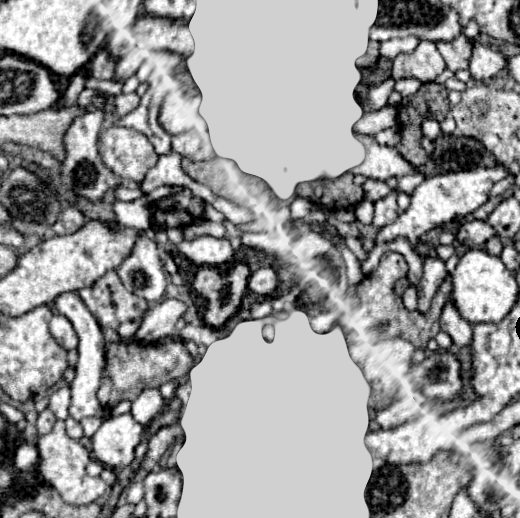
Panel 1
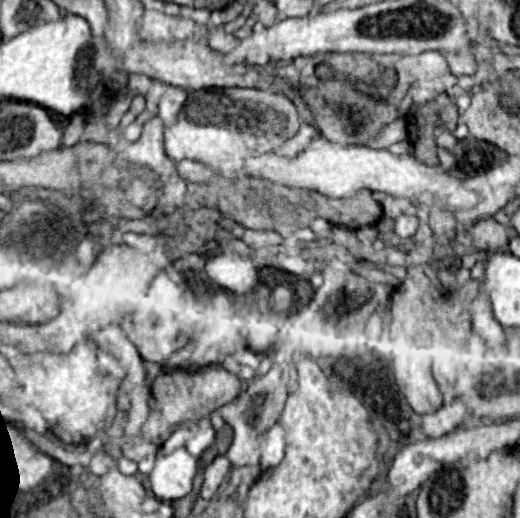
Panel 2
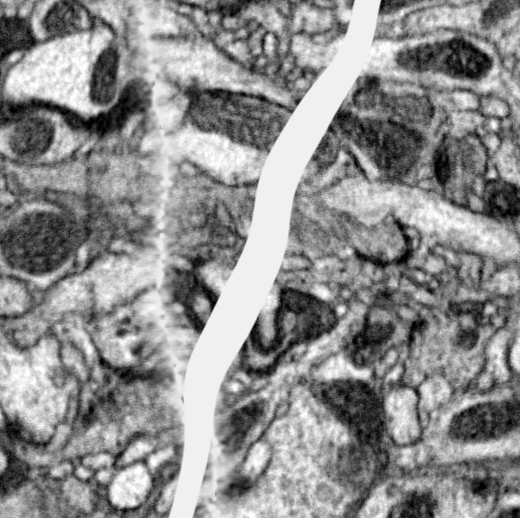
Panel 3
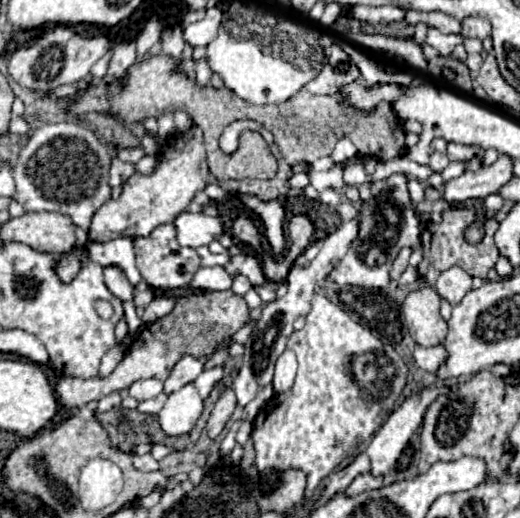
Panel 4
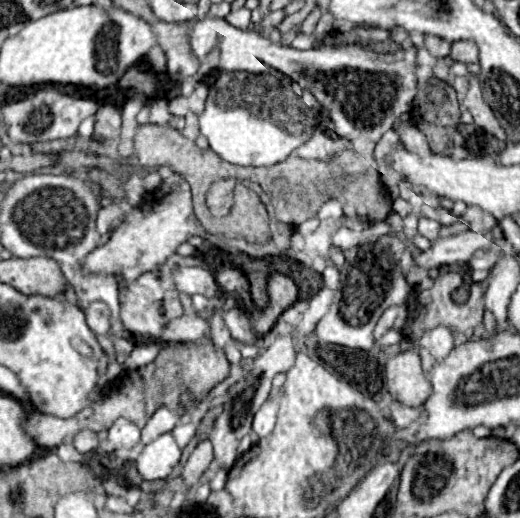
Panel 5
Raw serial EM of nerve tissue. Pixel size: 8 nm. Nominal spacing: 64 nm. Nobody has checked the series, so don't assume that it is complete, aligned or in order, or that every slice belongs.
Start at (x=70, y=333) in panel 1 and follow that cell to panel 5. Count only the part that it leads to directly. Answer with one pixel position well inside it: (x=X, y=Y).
(x=98, y=317)

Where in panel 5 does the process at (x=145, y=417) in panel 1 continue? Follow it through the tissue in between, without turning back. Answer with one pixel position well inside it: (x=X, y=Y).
(x=184, y=435)

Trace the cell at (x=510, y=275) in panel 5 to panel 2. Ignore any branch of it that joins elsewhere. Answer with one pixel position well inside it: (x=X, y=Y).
(x=480, y=315)

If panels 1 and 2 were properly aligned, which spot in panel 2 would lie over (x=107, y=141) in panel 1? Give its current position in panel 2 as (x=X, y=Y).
(x=112, y=175)

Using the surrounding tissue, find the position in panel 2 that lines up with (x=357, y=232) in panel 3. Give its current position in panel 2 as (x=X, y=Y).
(x=327, y=202)

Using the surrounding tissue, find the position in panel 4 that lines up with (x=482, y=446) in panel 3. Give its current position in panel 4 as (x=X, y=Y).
(x=515, y=341)

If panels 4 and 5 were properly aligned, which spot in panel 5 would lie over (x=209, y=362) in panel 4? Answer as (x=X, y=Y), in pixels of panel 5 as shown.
(x=187, y=413)

